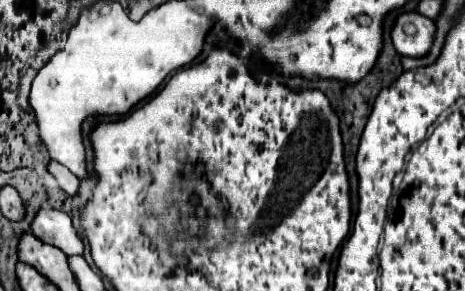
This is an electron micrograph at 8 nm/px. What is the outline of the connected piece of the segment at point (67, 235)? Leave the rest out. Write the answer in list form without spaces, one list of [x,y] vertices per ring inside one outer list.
[[[40,209],[32,223],[32,229],[40,241],[62,249],[66,255],[84,253],[84,239],[80,231],[72,225],[68,213],[56,209]]]

